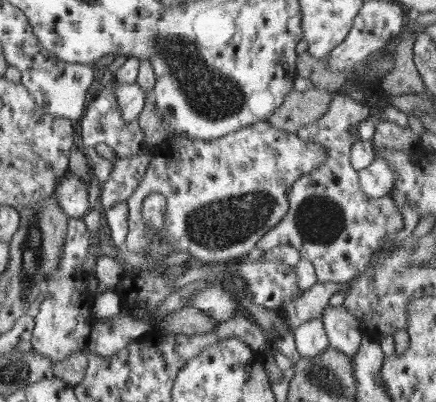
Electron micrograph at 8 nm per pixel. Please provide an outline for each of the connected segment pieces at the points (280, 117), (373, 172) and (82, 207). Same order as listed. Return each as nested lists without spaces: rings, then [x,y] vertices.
[[[314,87],[303,92],[292,91],[267,121],[276,129],[297,133],[306,125],[316,124],[328,112],[331,97],[329,91]]]
[[[374,156],[371,164],[357,171],[360,189],[368,197],[382,199],[396,188],[396,176],[394,169],[388,165],[385,158]]]
[[[66,170],[63,174],[63,182],[56,186],[54,195],[60,208],[69,219],[81,219],[90,210],[90,200],[88,200],[88,184]]]

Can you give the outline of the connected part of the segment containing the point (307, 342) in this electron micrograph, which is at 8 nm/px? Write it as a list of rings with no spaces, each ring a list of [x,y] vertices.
[[[313,318],[294,329],[297,351],[301,356],[318,356],[330,346],[330,338],[321,319]]]

